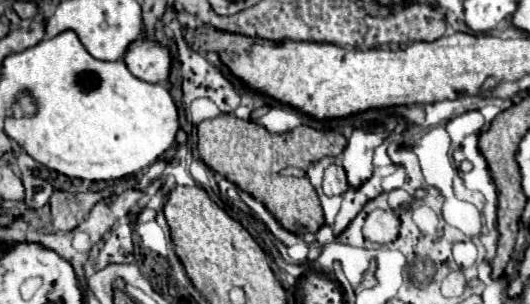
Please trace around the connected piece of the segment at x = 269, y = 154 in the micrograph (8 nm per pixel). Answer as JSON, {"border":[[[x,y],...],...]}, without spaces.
{"border":[[[222,114],[198,124],[200,158],[214,172],[262,202],[286,230],[294,230],[298,234],[314,234],[324,222],[316,190],[306,178],[310,162],[320,160],[322,156],[336,156],[344,146],[346,138],[340,132],[318,130],[308,124],[300,124],[284,134],[272,134],[256,122],[240,120],[232,114]]]}

